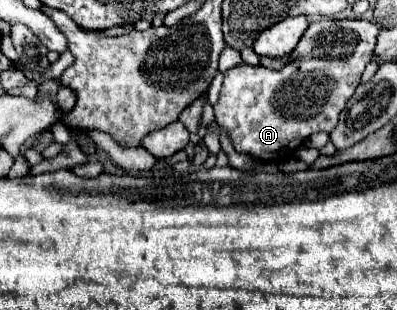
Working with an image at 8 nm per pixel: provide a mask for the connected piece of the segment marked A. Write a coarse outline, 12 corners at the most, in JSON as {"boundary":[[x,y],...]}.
{"boundary":[[322,19],[280,71],[224,73],[216,123],[264,161],[330,133],[378,25]]}

